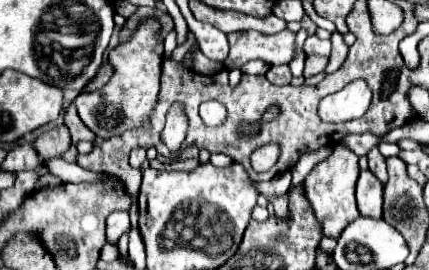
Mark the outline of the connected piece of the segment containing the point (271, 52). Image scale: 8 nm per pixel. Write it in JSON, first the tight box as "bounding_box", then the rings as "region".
{"bounding_box":[224,29,296,70],"region":[[[252,29],[228,33],[230,50],[224,67],[228,70],[240,69],[245,62],[253,59],[260,59],[270,67],[288,65],[296,51],[294,39],[296,33],[290,29],[284,29],[276,35],[262,35]]]}

